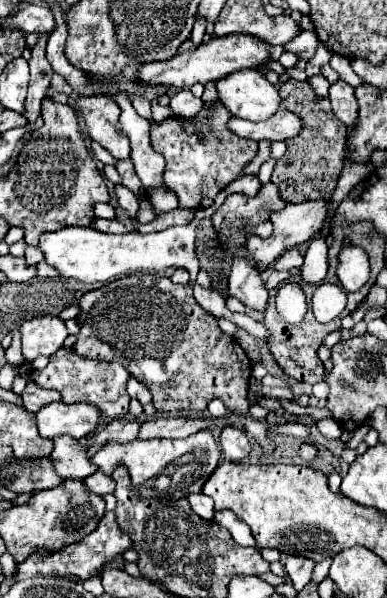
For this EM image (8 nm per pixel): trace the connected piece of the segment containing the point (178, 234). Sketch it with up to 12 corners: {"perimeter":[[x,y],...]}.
{"perimeter":[[241,176],[190,224],[152,234],[62,228],[40,236],[62,276],[106,284],[134,270],[182,268],[196,282],[196,227],[232,193]]}

